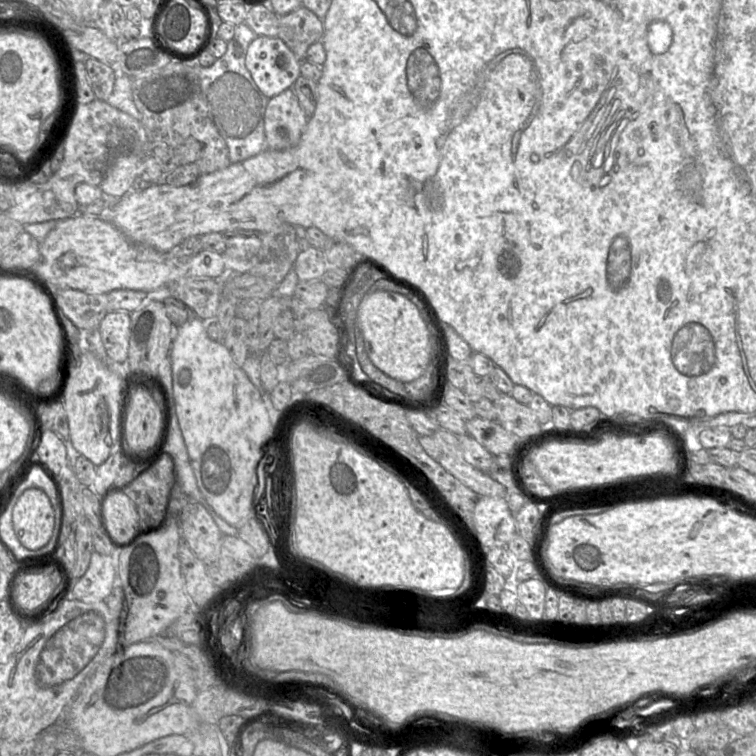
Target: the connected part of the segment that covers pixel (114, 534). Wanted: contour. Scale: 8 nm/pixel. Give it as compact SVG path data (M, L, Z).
M113 490L104 497L102 518L109 537L116 541L127 540L139 526L136 507L122 490Z

